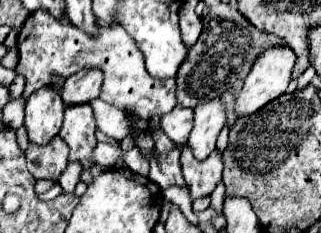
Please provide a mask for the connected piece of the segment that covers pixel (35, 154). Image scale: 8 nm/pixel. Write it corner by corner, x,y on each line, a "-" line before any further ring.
60,136
52,138
52,142
44,146
36,146
34,142
30,142
26,150
26,160
28,170
34,178
58,180
68,164
68,144

